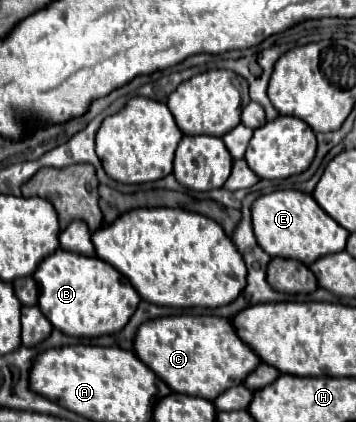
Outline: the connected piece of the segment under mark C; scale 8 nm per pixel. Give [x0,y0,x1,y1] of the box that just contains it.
[133,315,259,401]

